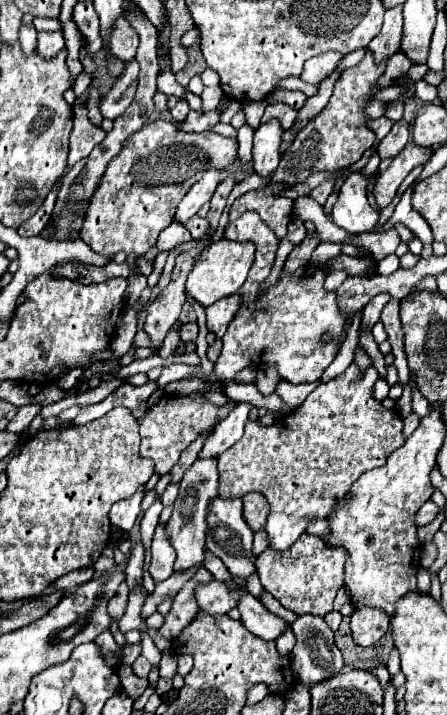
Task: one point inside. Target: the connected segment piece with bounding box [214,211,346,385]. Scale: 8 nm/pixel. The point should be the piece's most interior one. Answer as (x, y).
(295, 325)

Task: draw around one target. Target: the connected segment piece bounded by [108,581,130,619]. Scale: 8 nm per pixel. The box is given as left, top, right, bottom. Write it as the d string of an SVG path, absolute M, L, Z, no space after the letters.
M122 581L120 587L118 587L118 591L116 591L116 595L110 599L110 603L108 603L108 613L110 613L114 619L120 619L122 613L124 613L124 609L126 609L128 591L130 591L130 587L126 585L126 581Z

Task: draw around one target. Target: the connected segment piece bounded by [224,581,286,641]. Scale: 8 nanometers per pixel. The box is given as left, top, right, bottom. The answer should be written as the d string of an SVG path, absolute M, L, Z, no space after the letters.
M224 581L224 585L238 593L236 609L240 611L242 623L250 633L254 633L266 641L272 641L286 629L286 621L280 619L278 615L270 613L258 597L248 593L246 587L240 587L236 581Z

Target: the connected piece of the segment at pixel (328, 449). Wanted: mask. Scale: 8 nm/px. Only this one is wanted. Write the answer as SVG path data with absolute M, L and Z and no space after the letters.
M352 363L342 375L328 383L320 383L298 409L278 417L270 427L248 421L244 437L218 457L222 499L240 499L250 491L258 491L268 499L270 515L266 533L274 549L288 549L310 523L328 519L334 513L334 507L348 497L352 483L356 483L362 473L386 465L388 455L404 445L400 413L396 409L386 409L374 399L376 379L378 371L372 365L362 371Z

